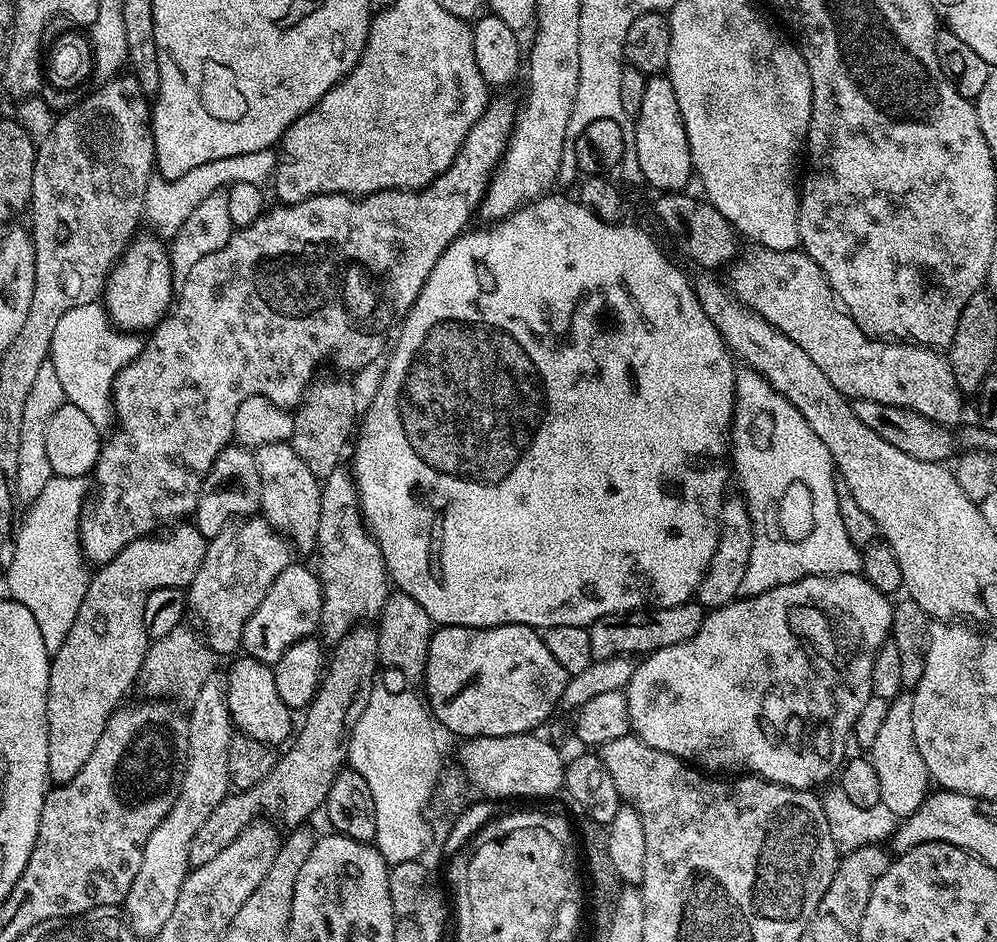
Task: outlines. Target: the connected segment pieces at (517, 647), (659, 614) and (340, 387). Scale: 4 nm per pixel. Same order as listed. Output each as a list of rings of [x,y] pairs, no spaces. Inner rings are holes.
[[[457,624],[437,627],[432,633],[430,650],[428,651],[428,664],[424,667],[424,675],[422,677],[423,683],[428,683],[426,700],[430,705],[430,712],[434,717],[435,723],[441,729],[443,729],[442,727],[449,728],[454,735],[460,736],[459,738],[519,736],[531,733],[543,720],[549,719],[557,711],[560,696],[563,694],[565,686],[568,685],[569,679],[570,673],[562,666],[558,666],[558,662],[554,662],[554,654],[550,654],[550,650],[546,650],[543,635],[537,629],[527,628],[525,624],[499,624],[496,628],[463,628]]]
[[[689,602],[670,606],[669,608],[649,607],[647,610],[635,612],[615,612],[598,618],[587,625],[590,634],[590,650],[593,661],[608,660],[611,656],[625,654],[651,654],[659,648],[685,644],[702,626],[706,609],[699,602]]]
[[[320,380],[309,387],[302,403],[295,409],[294,415],[294,434],[290,441],[292,449],[298,454],[298,458],[302,458],[302,462],[306,462],[306,466],[310,470],[310,474],[314,474],[318,478],[323,478],[334,474],[334,470],[341,467],[344,451],[349,451],[350,441],[354,436],[354,425],[358,420],[358,408],[356,412],[356,392],[344,380]]]

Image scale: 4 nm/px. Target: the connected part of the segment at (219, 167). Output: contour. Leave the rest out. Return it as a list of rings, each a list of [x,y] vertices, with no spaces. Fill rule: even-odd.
[[[275,151],[251,152],[241,156],[230,158],[218,158],[206,162],[202,166],[194,166],[194,170],[186,170],[182,178],[177,180],[166,180],[163,176],[156,174],[148,182],[148,189],[144,195],[144,211],[148,219],[156,227],[155,235],[160,238],[173,238],[178,234],[182,222],[190,218],[194,206],[202,202],[211,192],[227,189],[238,182],[250,182],[251,184],[267,185],[273,179],[278,159]]]

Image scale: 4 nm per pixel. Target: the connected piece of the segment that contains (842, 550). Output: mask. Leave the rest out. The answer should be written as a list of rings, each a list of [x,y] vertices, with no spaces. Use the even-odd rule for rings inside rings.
[[[744,366],[744,369],[741,367],[736,374],[736,395],[730,425],[730,468],[734,473],[734,484],[740,487],[739,495],[746,501],[753,530],[749,564],[746,566],[739,593],[741,597],[757,596],[807,576],[856,574],[861,571],[861,549],[856,548],[854,542],[850,542],[846,526],[842,526],[832,455],[826,450],[818,434],[810,430],[806,418],[802,418],[795,406],[782,394],[774,391],[768,385],[767,378],[751,366]],[[820,506],[824,506],[822,520],[818,520]],[[764,520],[816,520],[816,528],[812,538],[800,546],[788,546],[788,550],[770,550],[768,542],[772,542],[772,530],[768,530],[770,526],[764,526]]]

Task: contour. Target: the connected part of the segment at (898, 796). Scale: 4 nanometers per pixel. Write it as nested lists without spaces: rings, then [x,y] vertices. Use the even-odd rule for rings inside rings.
[[[901,694],[885,707],[884,721],[878,730],[878,738],[874,738],[872,743],[870,759],[874,770],[878,772],[880,804],[886,805],[898,818],[914,814],[914,810],[918,810],[918,806],[922,806],[930,794],[930,777],[926,762],[922,762],[922,754],[918,754],[918,746],[914,742],[914,706],[911,695]]]

